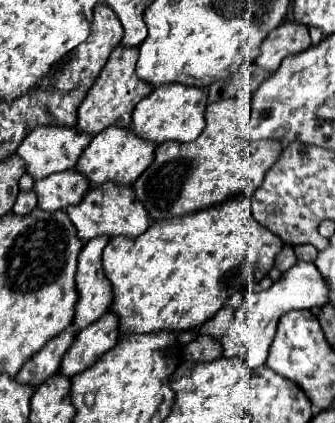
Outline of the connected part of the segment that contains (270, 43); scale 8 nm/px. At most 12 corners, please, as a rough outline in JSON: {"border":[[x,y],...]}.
{"border":[[285,22],[263,40],[255,64],[273,74],[311,46],[309,28]]}

